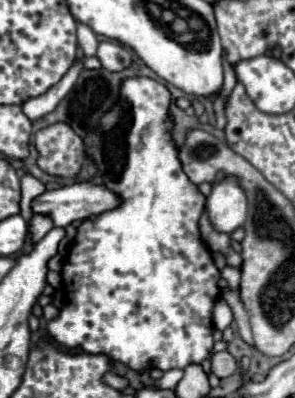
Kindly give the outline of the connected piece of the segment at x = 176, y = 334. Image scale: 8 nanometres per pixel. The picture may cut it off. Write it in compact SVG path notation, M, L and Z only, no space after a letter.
M132 76L132 78L124 78L120 84L120 98L116 100L114 108L110 108L108 112L102 114L98 126L94 130L90 130L84 138L84 150L86 156L96 164L96 168L102 174L102 182L108 190L116 192L120 196L120 206L108 212L102 212L100 216L96 216L90 222L82 222L80 224L80 236L76 234L76 244L72 246L70 254L68 254L68 262L62 268L62 280L64 280L64 304L60 310L60 316L50 320L46 330L50 334L52 340L58 340L60 346L66 348L74 348L80 346L84 352L90 354L98 354L98 352L106 352L108 356L112 356L116 362L126 364L132 370L144 370L146 364L152 364L154 368L160 368L162 372L172 370L172 368L186 368L186 364L190 362L204 362L214 346L214 326L212 326L212 308L216 298L220 296L220 288L218 288L218 280L220 280L220 272L214 266L212 254L206 248L206 244L200 238L198 232L198 220L204 212L206 206L206 196L198 190L198 186L194 182L190 182L190 178L186 176L186 172L182 170L182 162L178 158L180 148L176 146L174 138L172 138L172 128L174 128L174 118L170 116L170 104L172 104L172 96L170 90L160 84L158 80L150 80L146 76Z

